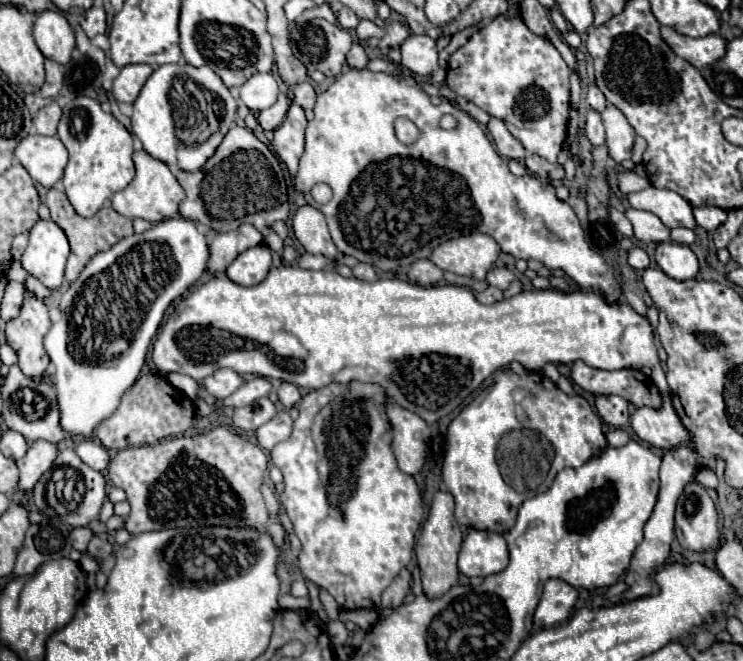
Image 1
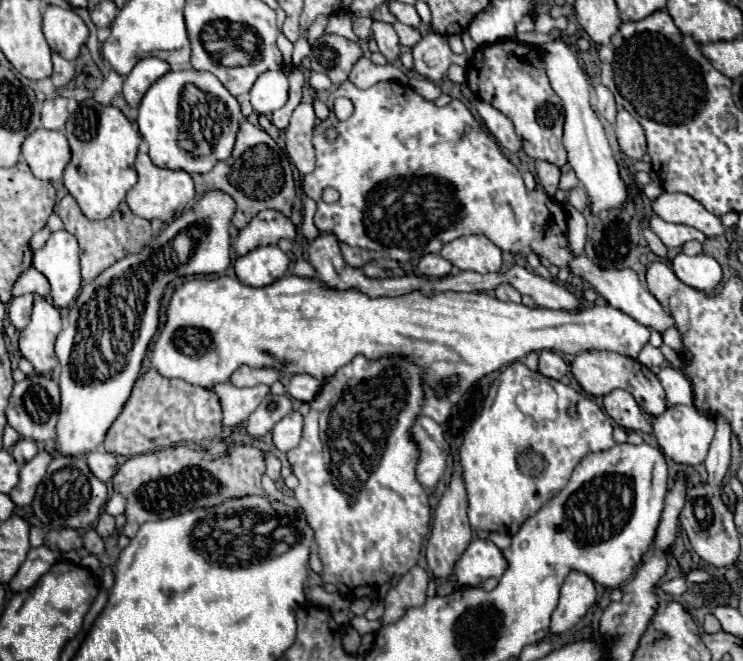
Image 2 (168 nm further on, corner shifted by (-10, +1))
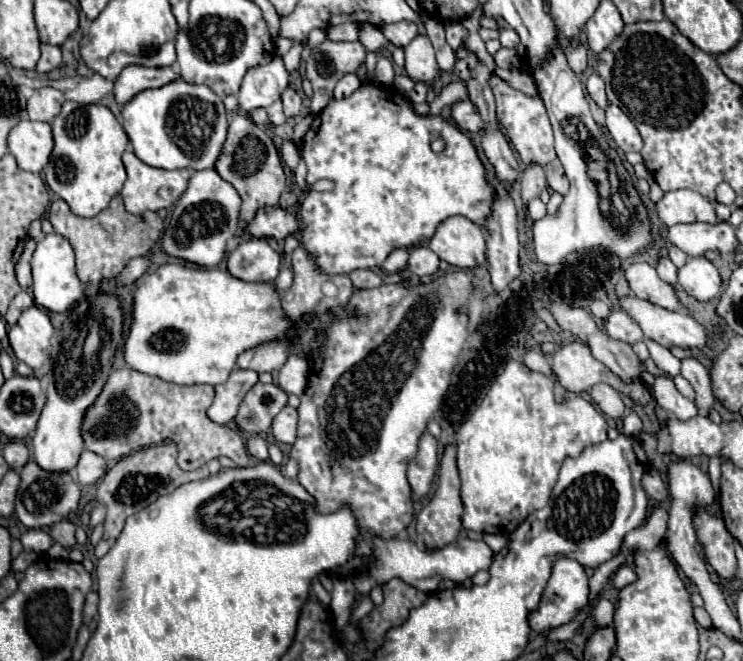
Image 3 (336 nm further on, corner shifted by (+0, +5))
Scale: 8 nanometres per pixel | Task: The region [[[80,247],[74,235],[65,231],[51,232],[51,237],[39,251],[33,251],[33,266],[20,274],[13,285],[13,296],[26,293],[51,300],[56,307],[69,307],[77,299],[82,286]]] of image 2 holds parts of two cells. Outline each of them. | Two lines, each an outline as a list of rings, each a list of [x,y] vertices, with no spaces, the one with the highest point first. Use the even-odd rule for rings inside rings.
[[[65,231],[51,232],[39,251],[33,251],[33,267],[50,282],[51,302],[56,307],[69,307],[82,286],[80,247],[74,235]]]
[[[33,266],[29,267],[24,273],[21,273],[19,279],[13,285],[13,296],[24,295],[26,293],[51,300],[50,282],[48,282],[46,276],[42,275]]]

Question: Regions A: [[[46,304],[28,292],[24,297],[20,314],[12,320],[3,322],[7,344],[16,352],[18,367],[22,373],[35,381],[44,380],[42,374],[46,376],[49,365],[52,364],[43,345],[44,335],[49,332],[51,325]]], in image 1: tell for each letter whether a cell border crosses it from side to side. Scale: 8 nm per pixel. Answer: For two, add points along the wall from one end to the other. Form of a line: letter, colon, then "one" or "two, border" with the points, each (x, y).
A: one

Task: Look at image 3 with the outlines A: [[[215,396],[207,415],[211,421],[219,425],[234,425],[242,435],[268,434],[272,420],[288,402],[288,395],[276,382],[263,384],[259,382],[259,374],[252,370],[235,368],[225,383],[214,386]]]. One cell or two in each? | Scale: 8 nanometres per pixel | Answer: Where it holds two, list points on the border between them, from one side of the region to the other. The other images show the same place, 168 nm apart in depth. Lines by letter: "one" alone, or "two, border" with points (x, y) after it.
A: two, border (259, 382), (241, 400), (233, 423)

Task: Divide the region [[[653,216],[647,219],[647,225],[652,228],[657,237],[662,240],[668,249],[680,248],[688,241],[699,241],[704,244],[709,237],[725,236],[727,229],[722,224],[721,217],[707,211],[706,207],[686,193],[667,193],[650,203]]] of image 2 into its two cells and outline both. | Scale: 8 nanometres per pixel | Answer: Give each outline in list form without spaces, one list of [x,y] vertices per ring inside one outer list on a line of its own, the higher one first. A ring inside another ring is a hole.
[[[664,191],[650,205],[654,214],[668,223],[694,227],[708,237],[727,235],[727,229],[722,224],[721,217],[707,211],[700,201],[696,201],[686,193]]]
[[[656,214],[647,219],[647,225],[652,228],[652,231],[656,233],[657,237],[662,240],[662,243],[668,249],[681,249],[682,245],[688,241],[699,241],[700,244],[704,244],[706,239],[709,238],[702,231],[694,229],[694,227],[668,223],[668,221],[664,221],[664,219],[658,217]]]

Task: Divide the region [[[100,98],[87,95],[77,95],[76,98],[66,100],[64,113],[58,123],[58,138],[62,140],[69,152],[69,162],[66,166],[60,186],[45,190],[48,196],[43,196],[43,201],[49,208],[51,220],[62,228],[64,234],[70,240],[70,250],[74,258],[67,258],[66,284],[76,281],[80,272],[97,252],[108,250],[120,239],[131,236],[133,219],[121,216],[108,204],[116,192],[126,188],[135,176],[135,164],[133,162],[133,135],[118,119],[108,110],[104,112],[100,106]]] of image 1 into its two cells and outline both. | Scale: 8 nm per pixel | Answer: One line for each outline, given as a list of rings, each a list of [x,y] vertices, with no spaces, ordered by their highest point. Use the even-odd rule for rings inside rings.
[[[87,95],[66,100],[57,128],[58,138],[69,152],[69,162],[60,186],[77,214],[85,218],[94,216],[135,176],[133,135],[112,113],[104,112],[98,101],[100,98]]]
[[[55,186],[45,190],[48,196],[43,196],[43,201],[49,208],[51,220],[56,222],[62,228],[64,234],[70,240],[70,250],[74,258],[67,258],[66,267],[66,284],[76,281],[80,272],[88,262],[96,255],[97,252],[108,250],[114,246],[120,239],[131,236],[134,233],[132,228],[133,219],[121,216],[118,212],[112,209],[112,206],[107,204],[101,210],[98,210],[94,216],[85,218],[77,214],[72,204],[68,200],[62,186]]]

